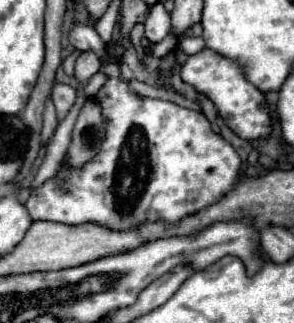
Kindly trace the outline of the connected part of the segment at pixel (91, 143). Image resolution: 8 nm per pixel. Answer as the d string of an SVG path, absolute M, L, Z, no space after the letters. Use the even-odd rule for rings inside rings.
M89 97L83 109L77 115L71 143L67 147L67 169L81 169L89 159L95 159L101 143L105 139L105 123L101 103L95 97Z

